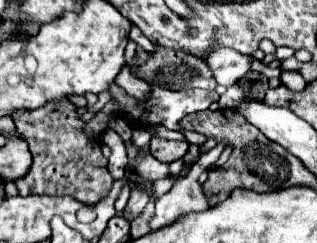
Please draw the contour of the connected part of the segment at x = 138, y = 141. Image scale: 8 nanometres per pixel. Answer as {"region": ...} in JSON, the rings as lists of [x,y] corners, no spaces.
{"region":[[[135,128],[133,129],[133,132],[132,132],[131,141],[137,147],[142,147],[142,146],[149,144],[151,137],[152,135],[149,132],[149,130],[144,129],[144,128]]]}

